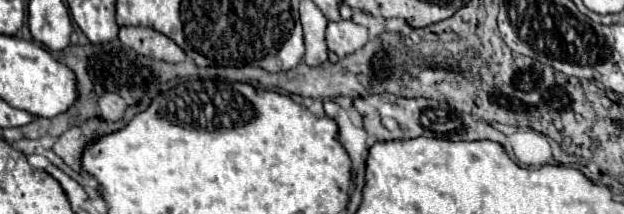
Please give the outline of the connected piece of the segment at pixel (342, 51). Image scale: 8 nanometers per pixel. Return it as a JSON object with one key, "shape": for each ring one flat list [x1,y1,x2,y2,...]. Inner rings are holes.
{"shape":[[352,21,328,23,326,43,328,43,328,49,334,51,338,57,346,57,362,49,366,41,368,41,368,29,362,25,356,25]]}

